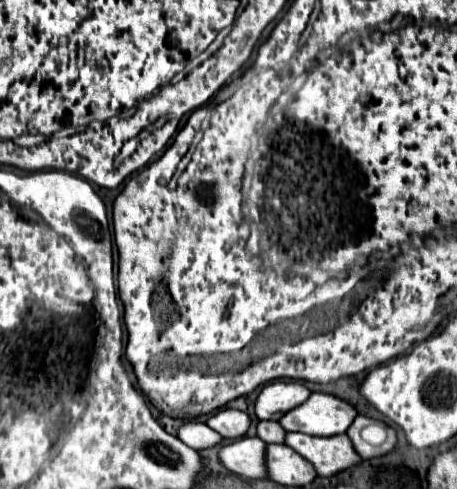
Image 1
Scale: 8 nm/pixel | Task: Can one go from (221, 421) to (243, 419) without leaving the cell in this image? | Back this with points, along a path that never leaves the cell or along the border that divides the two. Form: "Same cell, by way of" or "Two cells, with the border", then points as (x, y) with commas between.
Same cell, by way of (232, 418)

